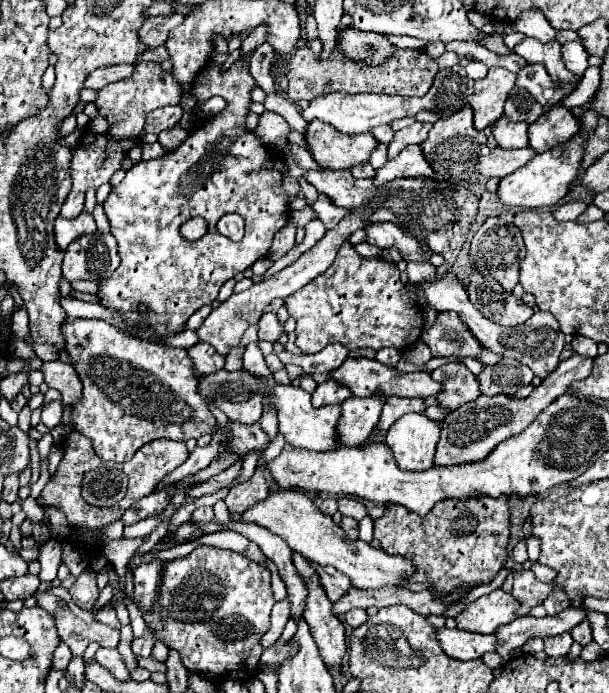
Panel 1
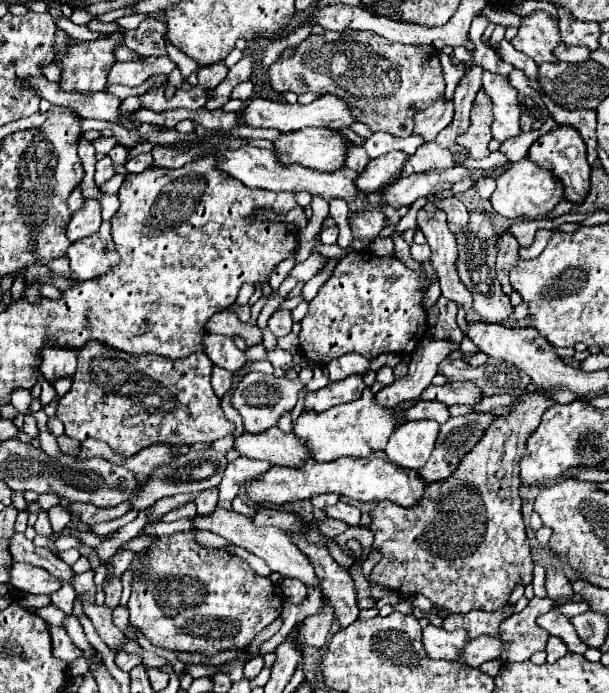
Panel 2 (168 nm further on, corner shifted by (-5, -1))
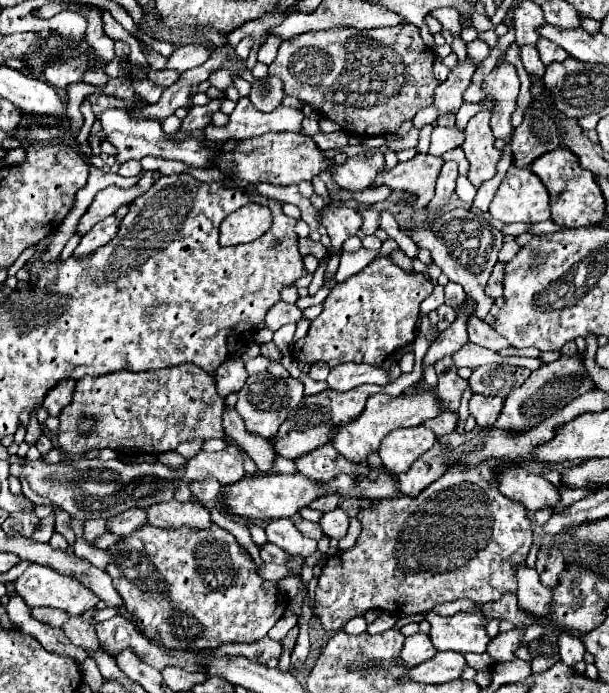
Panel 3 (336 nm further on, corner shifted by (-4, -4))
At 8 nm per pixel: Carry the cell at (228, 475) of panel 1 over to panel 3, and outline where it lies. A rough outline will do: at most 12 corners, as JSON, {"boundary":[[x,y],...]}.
{"boundary":[[128,509],[106,521],[106,531],[128,535],[144,521],[144,509]]}

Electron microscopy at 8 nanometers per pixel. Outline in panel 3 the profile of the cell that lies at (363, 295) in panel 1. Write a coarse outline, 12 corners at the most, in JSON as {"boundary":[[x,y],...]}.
{"boundary":[[378,257],[336,283],[302,363],[380,367],[434,285]]}

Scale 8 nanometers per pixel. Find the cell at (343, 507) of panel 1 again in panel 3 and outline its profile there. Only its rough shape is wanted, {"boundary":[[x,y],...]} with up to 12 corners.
{"boundary":[[342,509],[322,515],[320,527],[328,537],[342,539],[348,515]]}

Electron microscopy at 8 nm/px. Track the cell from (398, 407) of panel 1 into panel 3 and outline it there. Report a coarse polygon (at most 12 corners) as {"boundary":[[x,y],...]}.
{"boundary":[[444,409],[424,427],[440,435],[456,429],[458,415]]}

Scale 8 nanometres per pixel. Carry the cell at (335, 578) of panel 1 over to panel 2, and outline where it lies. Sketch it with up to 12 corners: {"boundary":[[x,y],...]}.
{"boundary":[[235,510],[195,516],[211,530],[263,558],[273,572],[317,586],[311,560],[289,534],[259,528]]}

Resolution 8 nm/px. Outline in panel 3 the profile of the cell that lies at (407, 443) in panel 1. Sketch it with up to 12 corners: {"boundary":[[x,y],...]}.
{"boundary":[[424,425],[384,437],[384,469],[400,475],[436,443]]}

